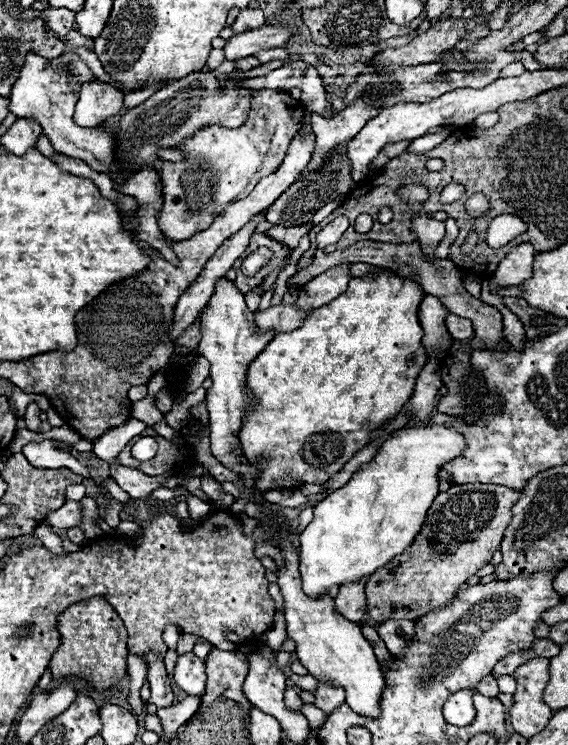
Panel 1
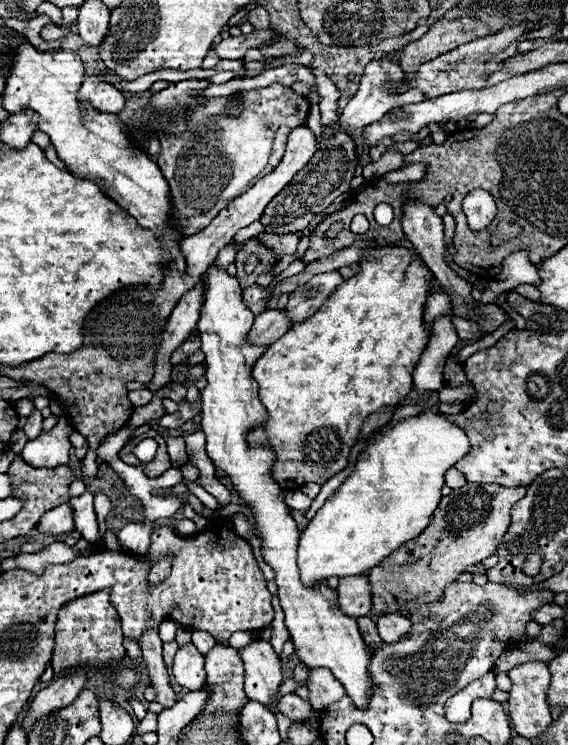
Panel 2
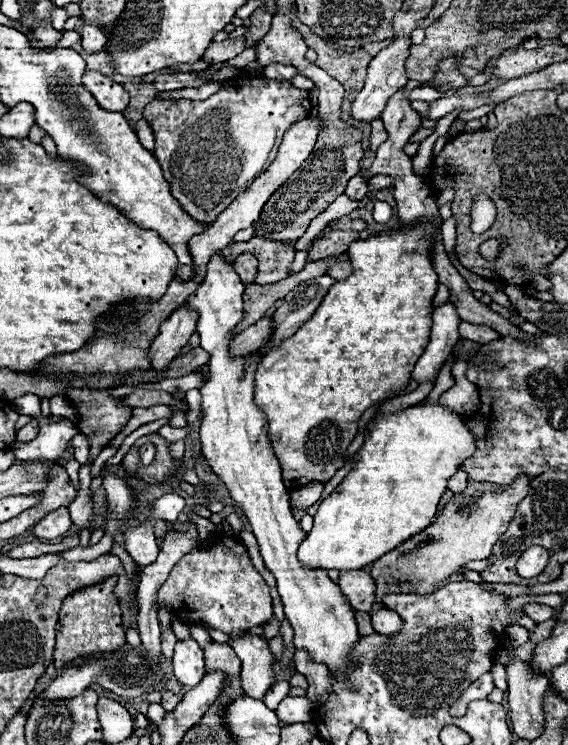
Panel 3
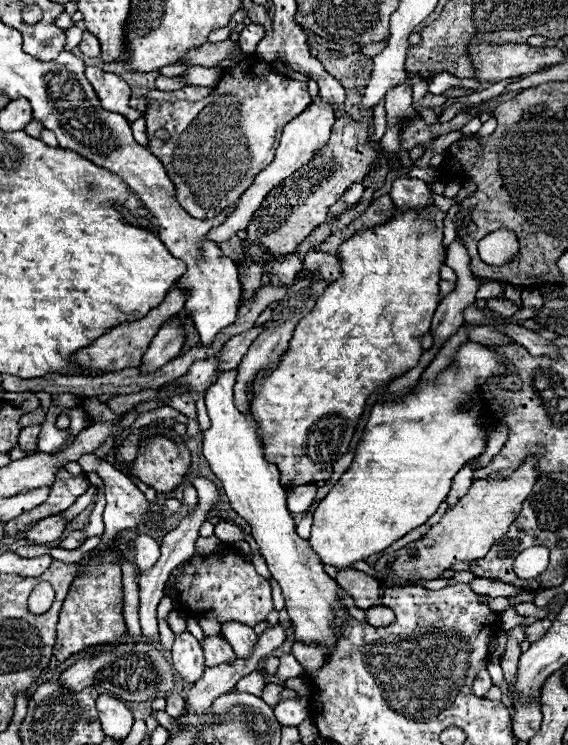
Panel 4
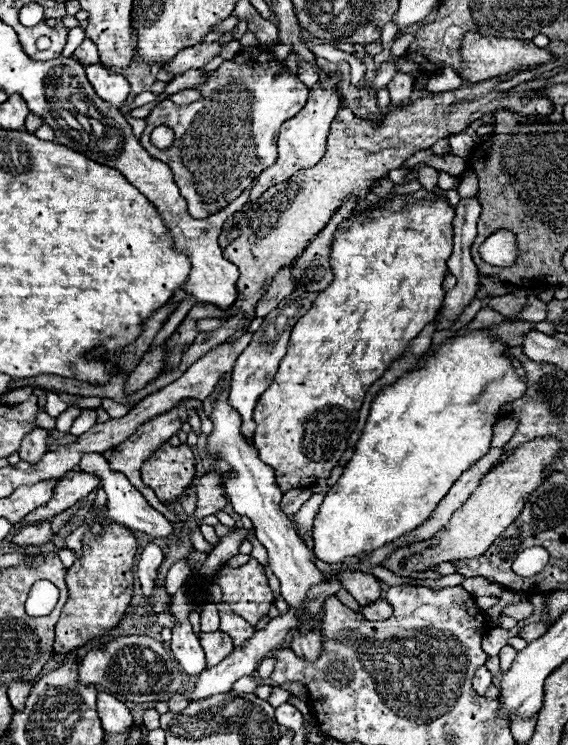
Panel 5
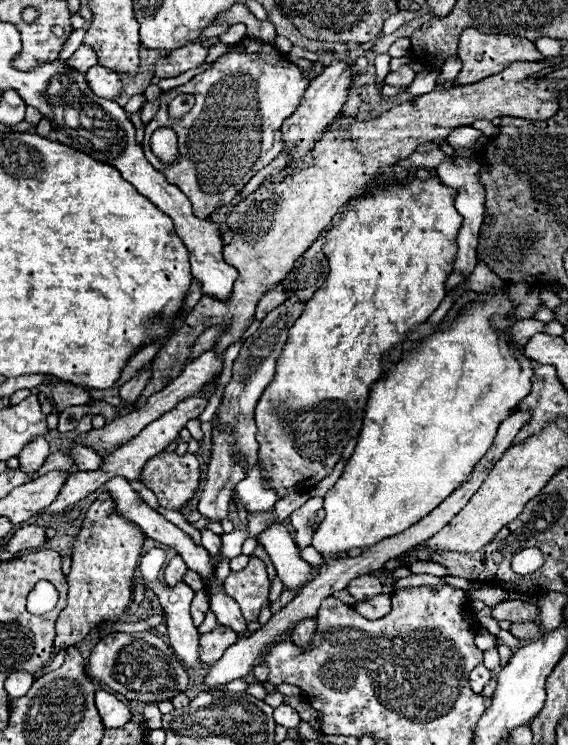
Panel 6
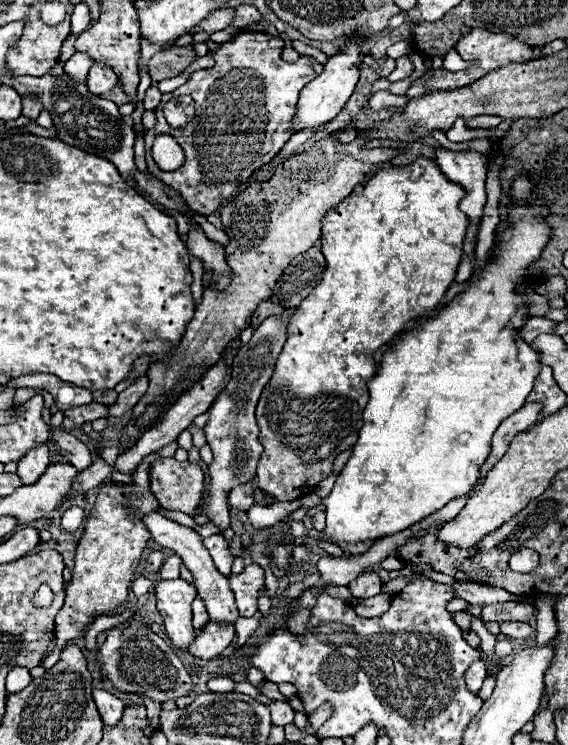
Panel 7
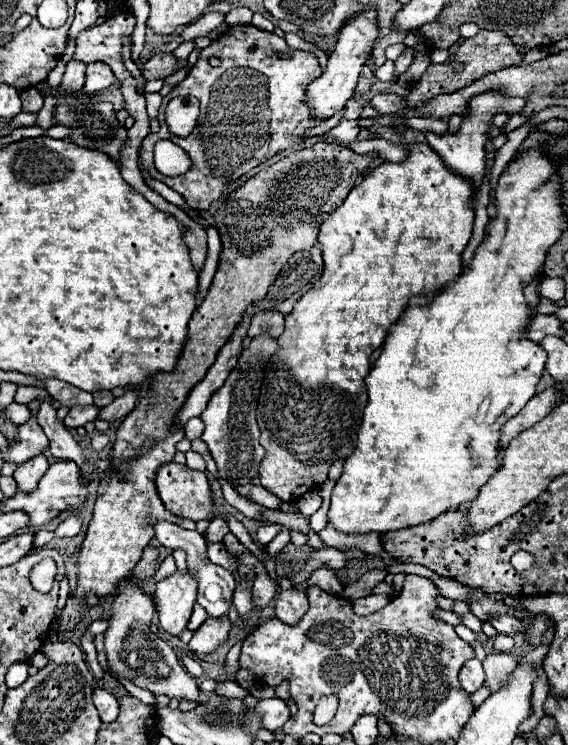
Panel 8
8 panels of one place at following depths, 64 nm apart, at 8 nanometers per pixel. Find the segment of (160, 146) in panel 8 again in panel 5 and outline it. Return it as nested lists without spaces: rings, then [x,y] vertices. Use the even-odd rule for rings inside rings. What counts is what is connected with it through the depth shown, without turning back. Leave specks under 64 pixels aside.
[[[158,126],[154,128],[152,132],[152,144],[158,148],[158,150],[168,150],[172,144],[174,144],[174,132],[168,128],[168,126]]]

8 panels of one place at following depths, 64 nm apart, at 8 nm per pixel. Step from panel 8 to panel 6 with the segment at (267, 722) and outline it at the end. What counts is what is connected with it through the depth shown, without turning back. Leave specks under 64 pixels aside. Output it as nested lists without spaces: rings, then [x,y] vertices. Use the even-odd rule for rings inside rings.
[[[280,704],[274,708],[274,720],[276,724],[280,726],[286,726],[286,728],[298,728],[298,722],[300,722],[300,714],[288,706],[288,704]]]

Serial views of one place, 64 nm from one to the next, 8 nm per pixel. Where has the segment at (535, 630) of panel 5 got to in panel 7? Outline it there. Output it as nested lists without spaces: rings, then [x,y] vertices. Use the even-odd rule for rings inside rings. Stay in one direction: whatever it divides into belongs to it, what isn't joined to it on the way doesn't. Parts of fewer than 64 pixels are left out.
[[[510,620],[510,622],[500,622],[500,632],[502,634],[506,634],[506,636],[510,636],[510,638],[514,638],[514,640],[524,640],[524,638],[528,638],[534,630],[532,630],[532,626],[528,624],[528,626],[524,626],[526,622],[514,622],[514,620]]]

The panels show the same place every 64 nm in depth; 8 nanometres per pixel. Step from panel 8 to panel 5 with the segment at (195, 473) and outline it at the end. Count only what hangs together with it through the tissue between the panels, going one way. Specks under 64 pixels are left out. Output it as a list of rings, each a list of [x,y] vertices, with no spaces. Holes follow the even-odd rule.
[[[166,442],[142,464],[142,482],[154,490],[162,504],[174,504],[186,494],[186,488],[192,483],[196,472],[195,465],[194,454],[187,444],[172,447]]]

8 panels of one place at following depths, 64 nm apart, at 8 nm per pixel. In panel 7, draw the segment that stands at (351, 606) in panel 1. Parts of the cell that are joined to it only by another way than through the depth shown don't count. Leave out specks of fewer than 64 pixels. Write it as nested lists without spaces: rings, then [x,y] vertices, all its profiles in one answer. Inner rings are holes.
[[[364,572],[356,580],[352,580],[352,584],[348,584],[350,594],[355,599],[372,598],[372,596],[380,594],[380,586],[382,586],[382,580],[380,580],[378,572]]]

